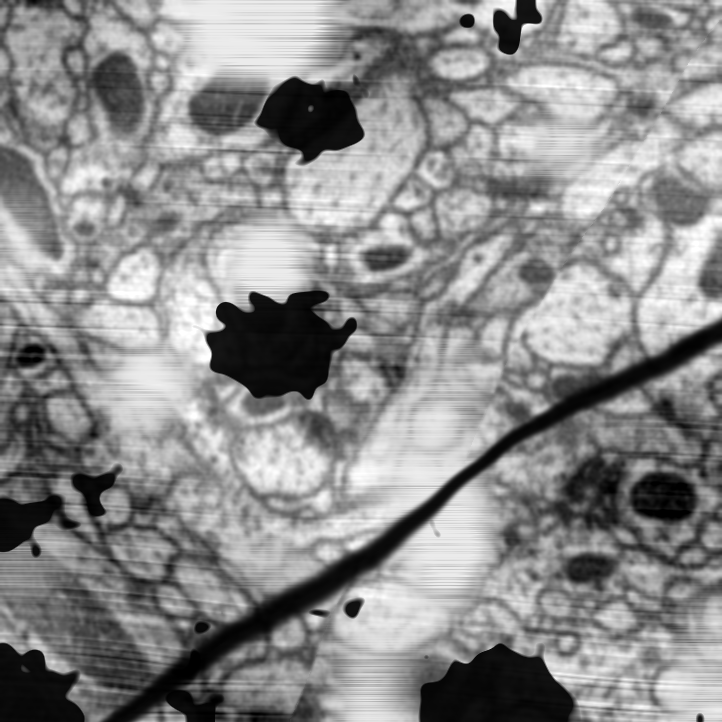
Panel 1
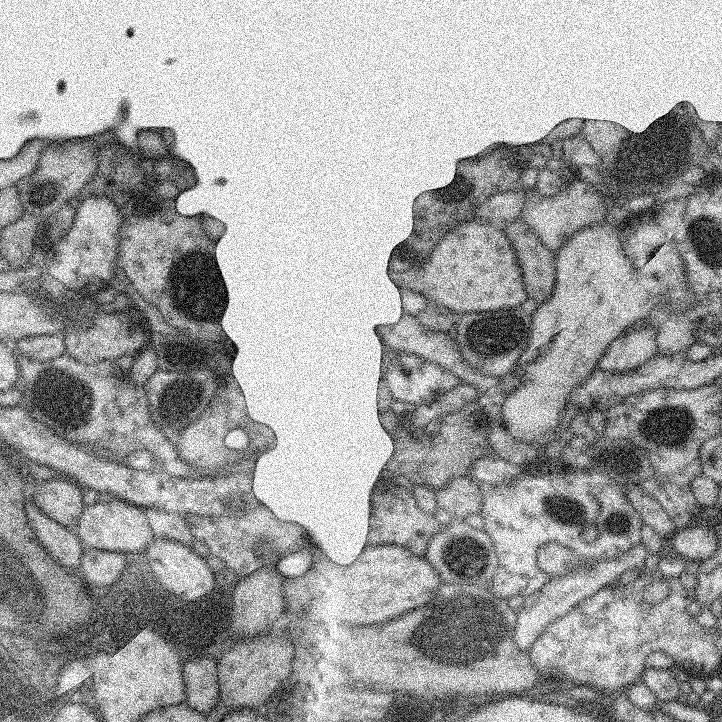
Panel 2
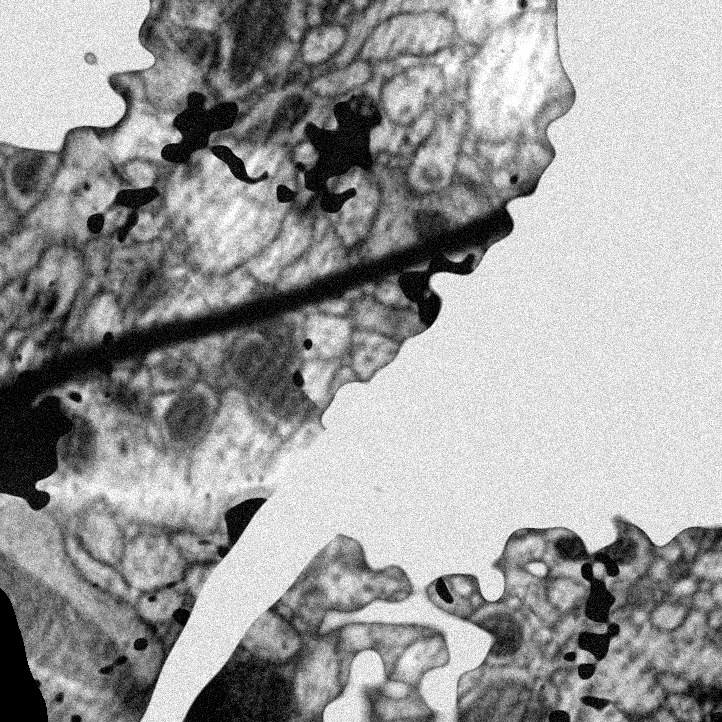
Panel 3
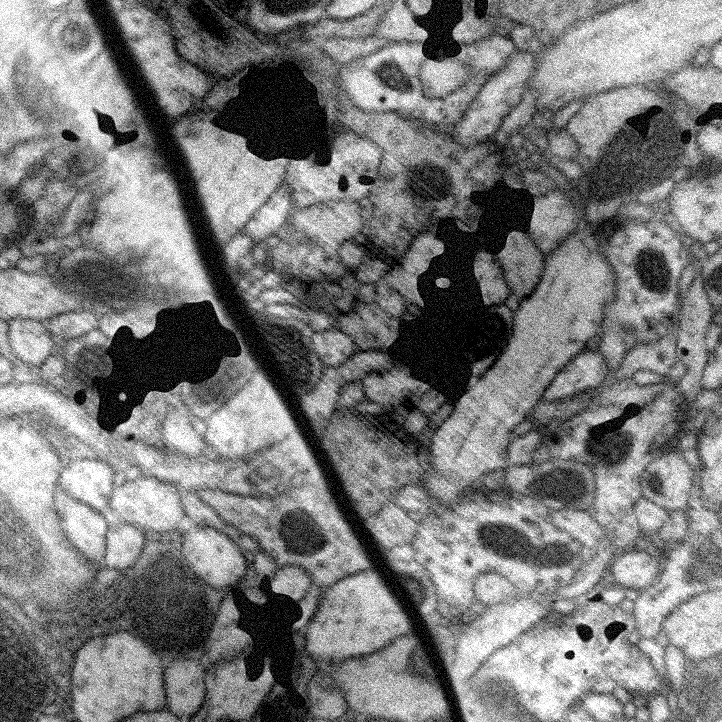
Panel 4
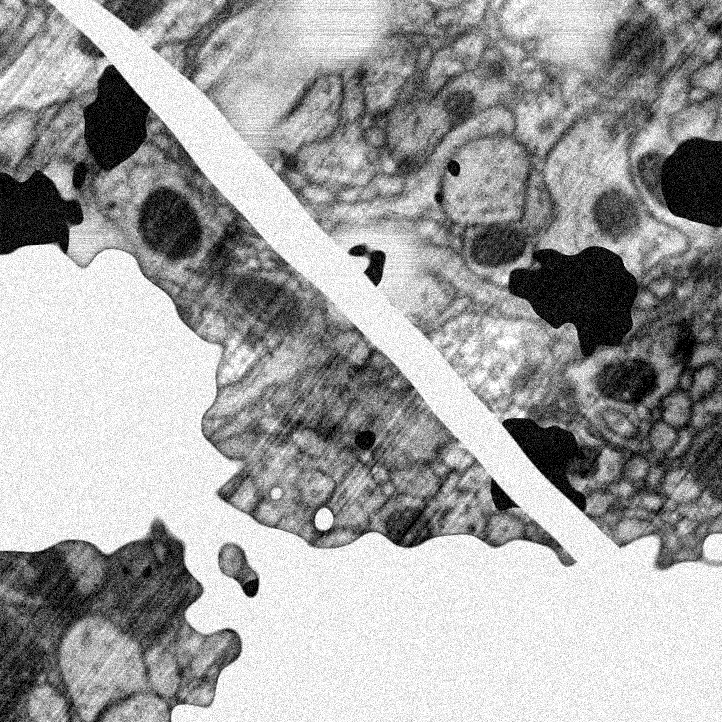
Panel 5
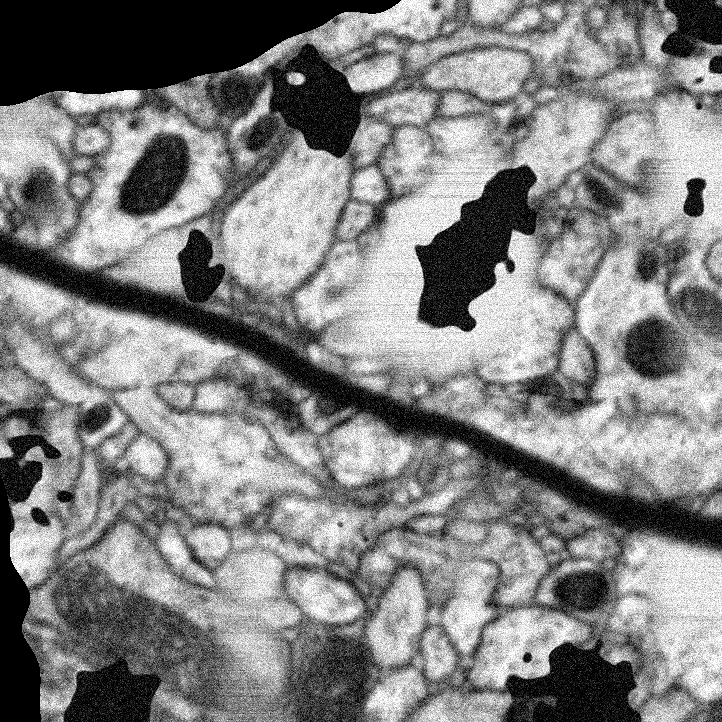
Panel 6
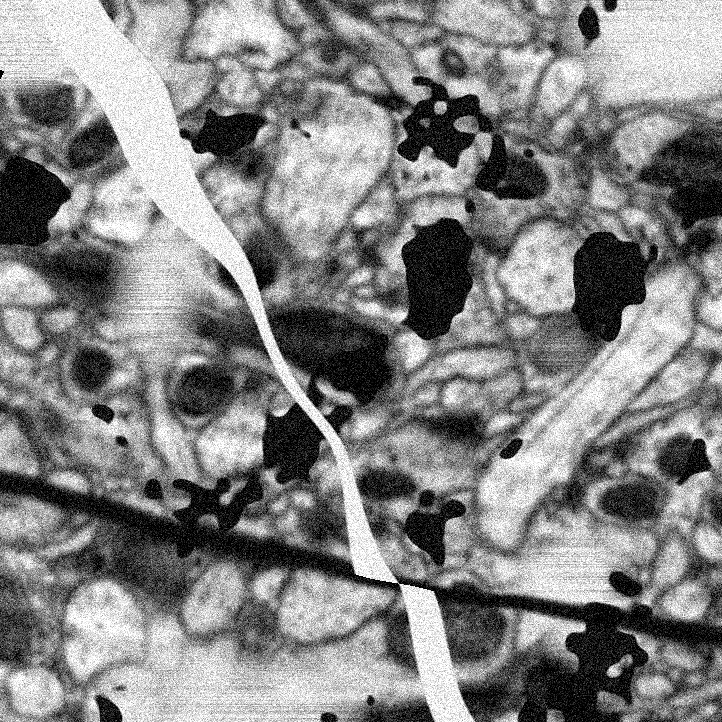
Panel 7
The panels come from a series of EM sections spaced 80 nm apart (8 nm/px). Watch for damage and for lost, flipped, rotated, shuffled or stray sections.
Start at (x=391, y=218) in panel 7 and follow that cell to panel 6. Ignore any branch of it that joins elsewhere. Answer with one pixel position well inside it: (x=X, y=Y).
(x=336, y=291)

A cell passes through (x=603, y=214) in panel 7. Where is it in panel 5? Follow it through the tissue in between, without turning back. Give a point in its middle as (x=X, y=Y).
(x=538, y=206)

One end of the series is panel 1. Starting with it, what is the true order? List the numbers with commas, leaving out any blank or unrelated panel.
1, 6, 5, 3, 2, 4, 7

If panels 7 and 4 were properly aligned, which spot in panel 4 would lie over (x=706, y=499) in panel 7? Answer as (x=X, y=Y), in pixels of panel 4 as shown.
(x=641, y=474)

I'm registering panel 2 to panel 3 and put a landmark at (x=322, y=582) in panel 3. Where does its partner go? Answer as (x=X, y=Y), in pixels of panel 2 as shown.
(x=242, y=521)

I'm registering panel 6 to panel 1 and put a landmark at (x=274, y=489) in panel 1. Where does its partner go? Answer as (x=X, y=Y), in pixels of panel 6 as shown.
(x=363, y=479)

